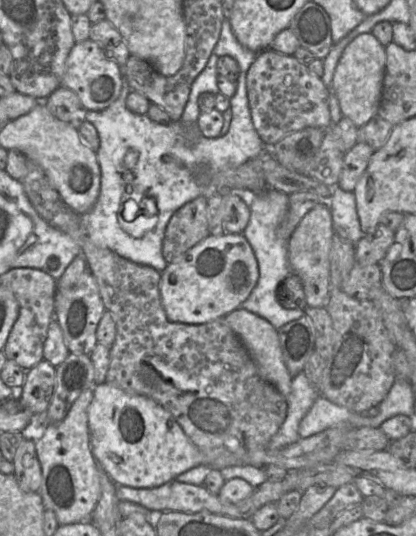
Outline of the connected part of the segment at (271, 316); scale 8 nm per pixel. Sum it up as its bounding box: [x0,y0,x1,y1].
[240,188,304,330]

